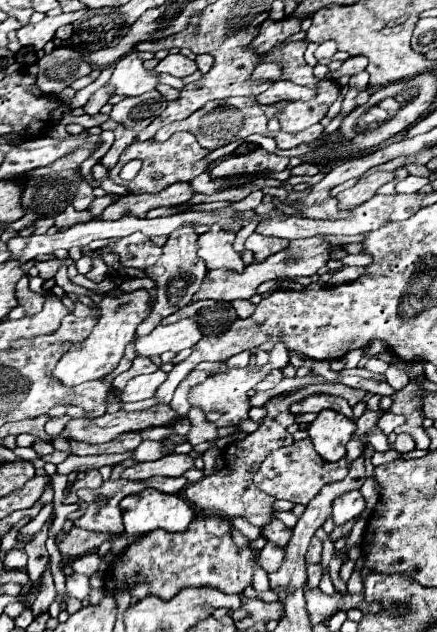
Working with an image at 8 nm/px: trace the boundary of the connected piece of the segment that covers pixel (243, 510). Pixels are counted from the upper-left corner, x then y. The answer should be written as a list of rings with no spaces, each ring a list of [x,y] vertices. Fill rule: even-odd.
[[[323,382],[323,384],[313,384],[313,386],[307,386],[307,388],[301,388],[289,396],[275,396],[271,398],[267,404],[263,404],[263,408],[267,410],[265,418],[259,420],[259,428],[251,434],[247,434],[245,438],[229,444],[225,450],[223,450],[223,460],[227,462],[225,468],[229,468],[229,474],[227,476],[205,476],[201,478],[199,482],[195,484],[189,484],[185,488],[185,498],[195,504],[197,508],[201,508],[203,512],[217,512],[229,520],[241,516],[245,520],[249,520],[253,526],[265,526],[275,510],[273,510],[273,502],[275,498],[267,496],[265,492],[257,490],[253,486],[253,474],[259,470],[259,462],[265,458],[265,454],[269,450],[277,450],[277,448],[285,448],[285,446],[291,446],[293,444],[293,436],[287,432],[287,426],[291,426],[293,422],[297,422],[297,416],[299,414],[293,414],[289,408],[291,404],[307,398],[307,396],[313,396],[313,394],[331,394],[331,396],[341,396],[349,402],[349,406],[355,406],[357,402],[361,402],[365,398],[365,390],[355,390],[355,388],[349,388],[349,386],[343,386],[343,384],[329,384],[329,382]]]

